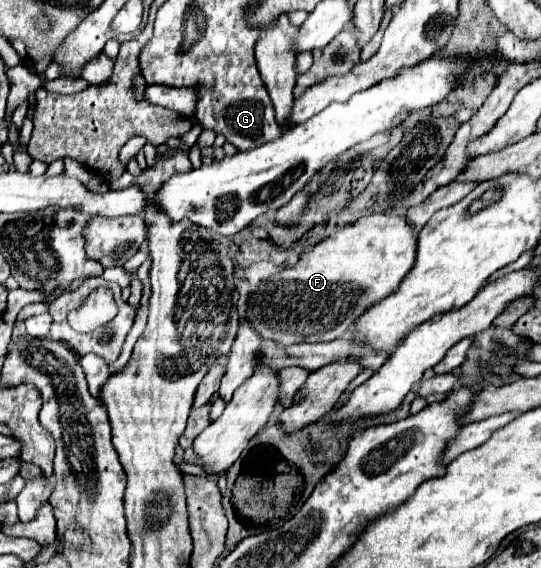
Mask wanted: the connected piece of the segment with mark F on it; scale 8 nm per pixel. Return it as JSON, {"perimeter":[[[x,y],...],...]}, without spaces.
{"perimeter":[[[401,214],[361,216],[333,236],[327,236],[325,240],[315,244],[299,258],[297,264],[283,266],[273,276],[273,280],[269,278],[261,282],[261,286],[247,296],[243,316],[247,318],[247,322],[251,322],[251,326],[263,340],[273,340],[279,346],[299,344],[297,334],[301,334],[301,342],[329,342],[341,338],[353,326],[355,318],[359,318],[359,314],[367,310],[367,306],[383,300],[387,294],[393,294],[399,288],[399,282],[413,266],[415,246],[417,236],[411,232],[407,220]]]}

